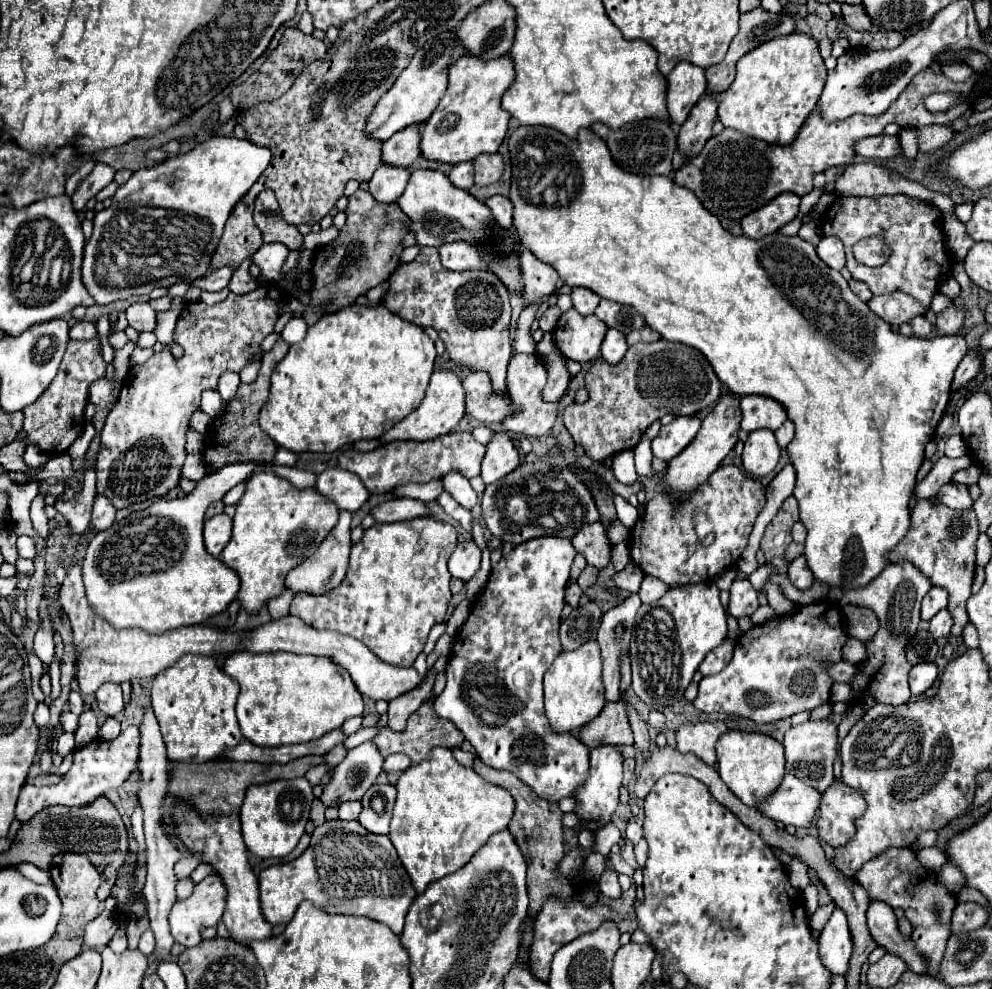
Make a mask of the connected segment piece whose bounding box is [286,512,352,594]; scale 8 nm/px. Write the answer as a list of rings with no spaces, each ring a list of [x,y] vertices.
[[[340,512],[340,520],[338,520],[336,528],[322,542],[322,546],[314,552],[314,556],[304,560],[300,566],[296,566],[296,570],[292,570],[286,576],[286,588],[288,590],[292,590],[294,594],[300,594],[300,592],[306,592],[306,594],[326,594],[328,590],[336,588],[344,580],[344,574],[348,570],[348,554],[350,554],[350,548],[352,548],[352,542],[350,542],[350,522],[352,522],[352,514],[350,512]]]

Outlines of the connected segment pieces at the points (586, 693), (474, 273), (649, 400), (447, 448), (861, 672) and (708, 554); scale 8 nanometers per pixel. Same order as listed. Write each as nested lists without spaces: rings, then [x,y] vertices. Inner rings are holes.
[[[588,640],[576,650],[562,650],[544,674],[544,704],[550,726],[556,732],[578,732],[604,708],[602,658],[596,640]]]
[[[420,248],[414,262],[400,266],[392,278],[390,278],[390,290],[384,294],[382,304],[402,316],[404,320],[420,326],[430,326],[438,332],[438,336],[444,340],[446,350],[450,358],[460,364],[468,366],[470,370],[488,370],[492,378],[492,386],[496,392],[502,392],[506,388],[506,366],[510,362],[512,344],[510,344],[510,294],[506,286],[488,270],[464,270],[454,272],[446,270],[440,264],[436,248]]]
[[[658,340],[652,344],[640,342],[636,346],[630,346],[626,356],[618,364],[608,364],[608,362],[604,362],[604,358],[598,356],[596,362],[592,364],[592,368],[586,372],[586,388],[590,392],[588,402],[568,404],[562,414],[562,420],[564,420],[564,426],[568,428],[568,432],[572,434],[574,442],[580,442],[584,446],[586,454],[600,464],[604,464],[610,456],[614,456],[622,450],[632,450],[640,442],[646,428],[652,422],[660,420],[664,414],[676,414],[676,416],[698,414],[700,410],[714,406],[722,394],[722,384],[720,384],[716,372],[712,370],[710,362],[706,362],[702,352],[696,348],[684,346],[684,344],[668,342],[668,340]]]
[[[452,432],[444,434],[444,438],[436,438],[436,442],[390,442],[388,446],[372,452],[346,450],[340,454],[338,466],[360,476],[360,480],[372,494],[386,494],[398,484],[430,482],[436,478],[444,478],[444,474],[452,470],[464,474],[466,478],[474,478],[480,474],[484,452],[484,444],[476,442],[470,432]]]
[[[890,562],[868,586],[862,586],[862,590],[846,590],[846,592],[830,590],[832,600],[848,600],[848,604],[870,608],[880,620],[880,628],[876,636],[866,644],[868,658],[862,664],[858,664],[858,672],[852,680],[854,694],[858,700],[862,700],[866,710],[878,702],[900,706],[910,700],[912,696],[908,688],[910,664],[904,656],[904,646],[916,634],[920,622],[920,602],[930,588],[932,582],[928,582],[928,578],[924,578],[924,574],[920,574],[916,566],[912,566],[912,562],[898,562],[898,564]]]
[[[720,466],[716,474],[712,474],[712,478],[708,478],[708,482],[704,482],[704,486],[700,486],[700,490],[692,494],[692,498],[684,504],[684,510],[680,510],[680,514],[672,514],[670,510],[672,506],[668,506],[668,498],[664,498],[664,494],[654,496],[646,504],[644,514],[638,518],[638,522],[632,528],[630,558],[644,574],[662,580],[668,588],[714,580],[722,570],[734,566],[738,558],[742,556],[748,544],[748,536],[752,532],[754,520],[764,508],[764,504],[766,504],[764,486],[758,480],[748,478],[736,466]],[[702,538],[712,538],[712,542],[704,546]]]

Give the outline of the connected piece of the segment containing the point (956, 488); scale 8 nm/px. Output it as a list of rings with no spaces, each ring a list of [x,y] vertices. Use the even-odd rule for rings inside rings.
[[[950,482],[950,484],[942,486],[940,492],[938,492],[938,500],[944,506],[954,508],[954,510],[968,510],[974,504],[968,488],[964,484],[956,484],[956,482]]]

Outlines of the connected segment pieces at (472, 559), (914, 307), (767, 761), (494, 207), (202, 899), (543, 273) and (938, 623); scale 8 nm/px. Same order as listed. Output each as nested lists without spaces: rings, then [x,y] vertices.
[[[464,538],[458,542],[456,550],[452,552],[452,556],[448,558],[448,570],[454,578],[460,580],[470,580],[478,568],[480,568],[480,548],[472,538]]]
[[[892,292],[888,296],[874,296],[868,302],[868,306],[874,314],[884,318],[884,322],[898,324],[898,326],[912,320],[914,316],[926,314],[926,310],[924,310],[924,306],[920,306],[920,302],[916,302],[912,296],[902,294],[902,292]]]
[[[728,730],[716,742],[718,770],[724,784],[736,794],[746,806],[760,804],[784,778],[784,748],[780,742],[760,732],[740,732]]]
[[[492,196],[486,200],[486,206],[492,210],[494,218],[500,222],[500,226],[508,228],[512,226],[512,202],[506,198],[506,196]]]
[[[210,874],[198,882],[192,894],[184,900],[176,900],[168,912],[170,934],[184,946],[196,946],[202,940],[202,930],[214,926],[224,912],[226,890],[220,876]]]
[[[530,250],[522,252],[520,262],[524,276],[524,296],[522,296],[524,306],[530,306],[536,298],[552,294],[556,290],[558,272],[552,266],[540,262]]]
[[[940,610],[932,620],[930,620],[930,634],[934,638],[944,638],[950,634],[952,628],[952,614],[948,610]]]

